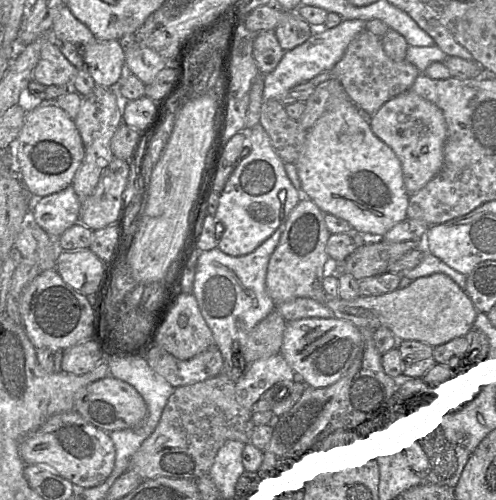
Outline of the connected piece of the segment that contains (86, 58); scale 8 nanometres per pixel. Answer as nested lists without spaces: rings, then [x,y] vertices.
[[[118,40],[86,45],[59,43],[59,46],[78,70],[88,72],[97,85],[117,92],[119,80],[126,73],[124,48]]]

